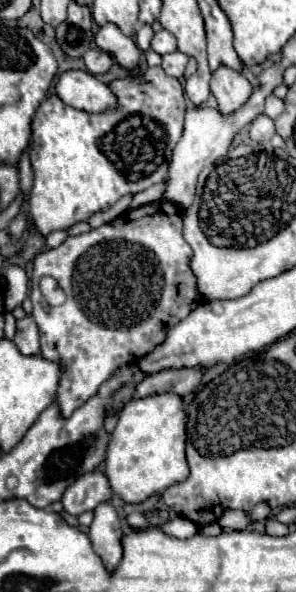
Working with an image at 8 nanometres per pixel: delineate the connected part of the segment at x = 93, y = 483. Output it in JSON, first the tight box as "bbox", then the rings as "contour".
{"bbox":[62,471,112,515],"contour":[[[92,471],[82,475],[72,487],[62,495],[64,511],[70,515],[80,515],[84,511],[96,509],[100,503],[112,499],[112,489],[102,471]]]}

